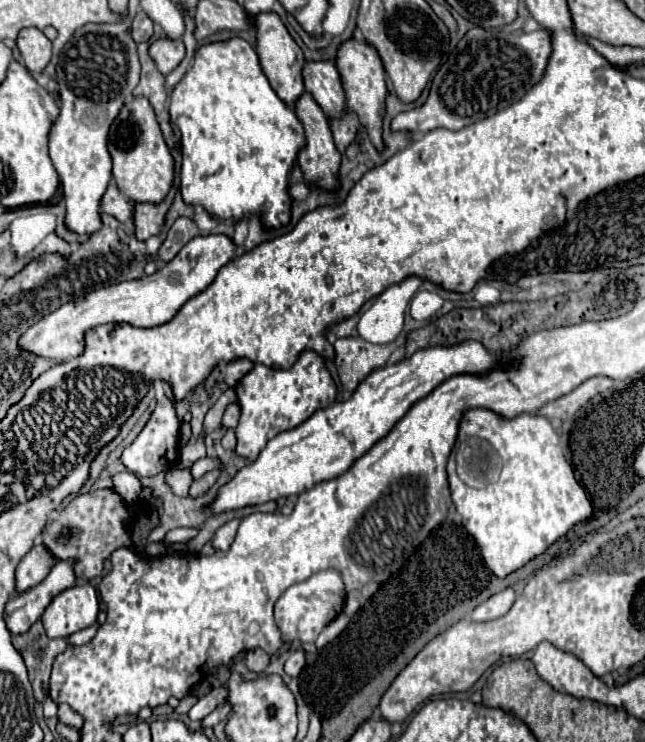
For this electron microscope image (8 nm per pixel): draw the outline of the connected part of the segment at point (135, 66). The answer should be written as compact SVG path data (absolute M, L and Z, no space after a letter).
M131 16L115 24L81 26L67 46L63 46L55 68L61 112L49 130L49 154L63 184L67 204L65 224L77 234L91 234L101 228L99 204L111 180L111 156L107 152L109 126L139 84L141 66L129 28Z

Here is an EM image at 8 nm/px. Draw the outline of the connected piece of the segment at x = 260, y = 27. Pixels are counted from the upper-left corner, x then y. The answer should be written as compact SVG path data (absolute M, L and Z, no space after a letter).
M259 12L257 16L253 16L253 26L257 32L257 56L261 62L261 68L271 84L271 88L277 92L277 96L287 102L289 106L293 106L293 102L301 96L303 88L303 78L301 78L301 66L305 62L305 56L301 52L301 48L297 46L297 42L291 38L291 34L287 32L285 24L281 22L281 18L275 12Z

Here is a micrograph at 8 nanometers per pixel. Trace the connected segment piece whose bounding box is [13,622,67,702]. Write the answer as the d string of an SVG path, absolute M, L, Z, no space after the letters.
M35 622L27 634L15 636L13 646L19 650L21 658L25 660L25 666L29 670L29 682L35 692L35 700L43 702L47 694L47 678L51 674L51 666L57 654L61 654L67 648L65 638L47 638L43 624Z

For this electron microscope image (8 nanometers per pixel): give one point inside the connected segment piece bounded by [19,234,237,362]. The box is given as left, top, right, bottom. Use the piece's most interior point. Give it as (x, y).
(151, 301)

